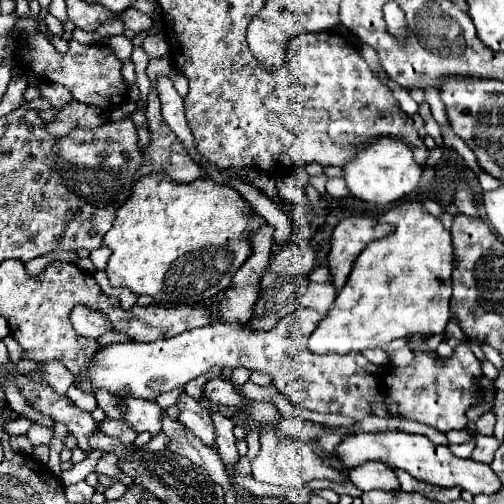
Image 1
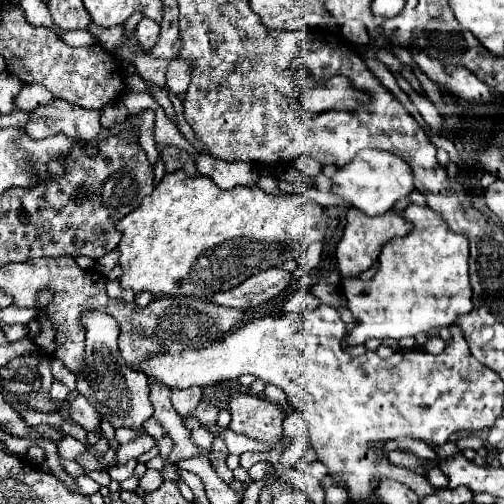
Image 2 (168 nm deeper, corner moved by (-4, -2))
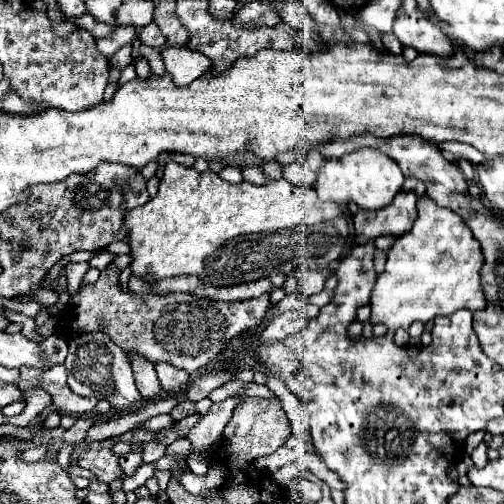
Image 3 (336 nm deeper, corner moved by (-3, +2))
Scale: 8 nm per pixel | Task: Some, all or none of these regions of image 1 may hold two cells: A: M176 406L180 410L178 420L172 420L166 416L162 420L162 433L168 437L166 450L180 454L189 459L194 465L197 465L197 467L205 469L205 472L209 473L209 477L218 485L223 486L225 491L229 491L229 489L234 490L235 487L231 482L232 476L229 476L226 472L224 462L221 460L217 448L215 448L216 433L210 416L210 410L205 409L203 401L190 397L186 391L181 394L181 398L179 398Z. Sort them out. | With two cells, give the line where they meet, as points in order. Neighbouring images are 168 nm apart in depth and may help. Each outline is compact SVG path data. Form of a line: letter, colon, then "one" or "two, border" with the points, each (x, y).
A: two, border (177, 420), (204, 444), (214, 447)

